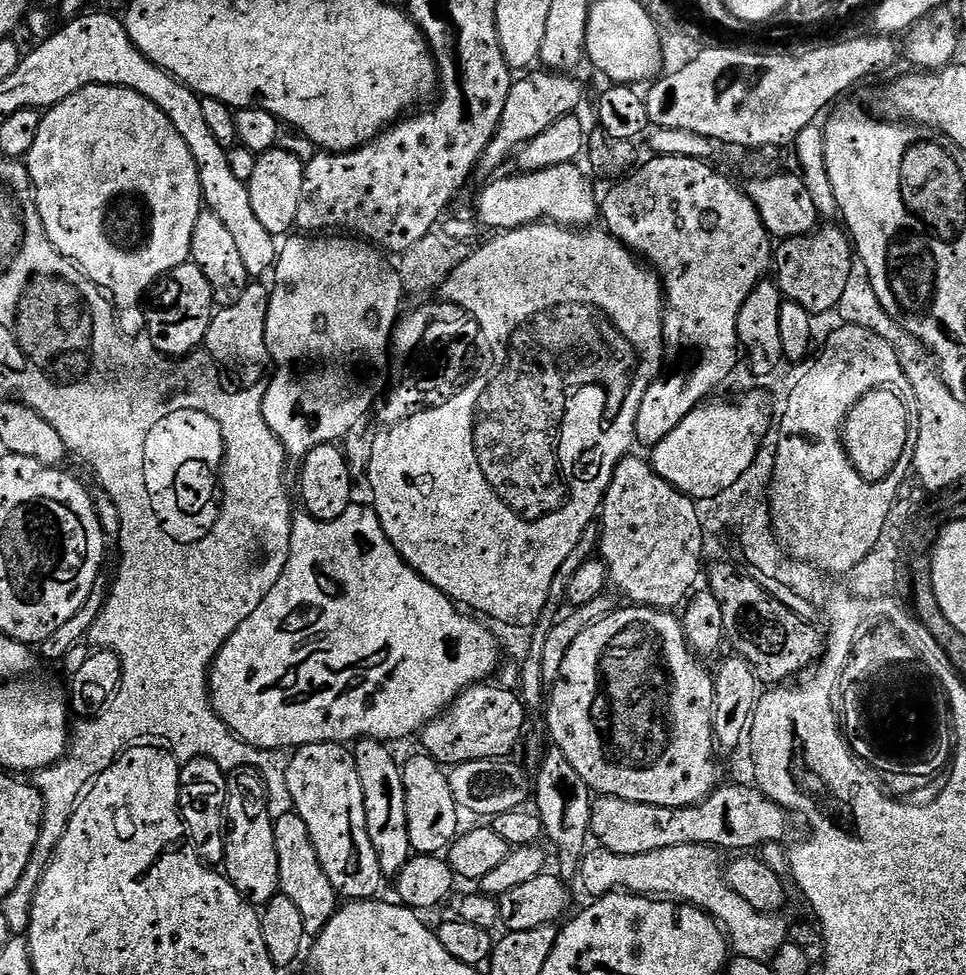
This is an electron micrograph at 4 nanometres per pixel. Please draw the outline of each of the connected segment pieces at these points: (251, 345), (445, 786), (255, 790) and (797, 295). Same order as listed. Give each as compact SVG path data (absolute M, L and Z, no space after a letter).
M252 282L248 289L232 304L223 305L212 317L203 347L213 356L221 369L256 368L268 360L266 346L266 314L270 306L270 288L267 283Z
M418 752L405 759L401 772L407 796L407 829L410 830L413 851L417 855L439 855L447 851L461 831L460 806L450 790L447 771L428 753Z
M255 766L239 768L229 775L228 824L223 871L249 904L265 906L280 892L278 850L274 846L274 812L268 809L268 788Z
M817 227L814 232L804 236L795 236L789 240L779 241L774 252L774 280L780 285L780 291L789 301L804 306L811 314L839 309L842 293L846 290L846 282L850 282L850 270L854 267L854 244L843 227Z

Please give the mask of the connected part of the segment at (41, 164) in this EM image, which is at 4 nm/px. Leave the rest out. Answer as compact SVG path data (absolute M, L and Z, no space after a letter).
M90 84L70 94L63 104L56 104L41 115L38 138L34 138L34 146L30 146L26 163L28 163L26 174L32 180L32 191L36 197L38 214L42 218L42 226L46 230L49 242L64 257L71 260L89 280L104 289L105 293L115 301L114 307L117 313L134 311L139 306L140 299L147 294L148 287L152 288L161 278L168 276L180 264L190 260L194 226L198 222L202 205L205 203L200 186L200 164L183 141L182 135L178 134L178 130L171 124L170 118L154 102L148 100L143 91L120 88L112 84Z

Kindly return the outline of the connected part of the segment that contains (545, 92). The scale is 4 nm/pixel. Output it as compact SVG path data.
M529 71L521 78L513 79L510 94L506 94L506 106L502 106L502 118L496 127L494 138L486 146L482 158L475 167L475 179L487 182L501 171L504 163L530 138L538 138L542 130L550 130L558 118L575 113L577 106L585 99L584 88L572 76L564 72Z

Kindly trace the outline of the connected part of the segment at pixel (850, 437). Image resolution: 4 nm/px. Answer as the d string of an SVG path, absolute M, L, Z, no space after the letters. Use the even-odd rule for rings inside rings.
M892 386L875 388L852 407L844 423L842 439L853 466L864 480L878 484L889 479L910 448L914 436L914 412L904 396ZM908 448L908 449L907 449Z

